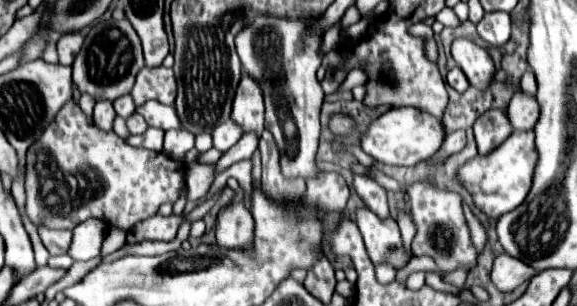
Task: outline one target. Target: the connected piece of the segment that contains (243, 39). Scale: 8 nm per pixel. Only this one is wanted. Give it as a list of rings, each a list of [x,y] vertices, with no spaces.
[[[254,20],[250,28],[244,28],[238,34],[236,48],[238,56],[242,60],[242,68],[250,72],[258,84],[262,84],[264,96],[266,96],[266,130],[274,134],[274,140],[280,150],[280,168],[284,178],[316,178],[320,174],[316,166],[316,150],[318,150],[318,136],[320,136],[320,108],[324,102],[324,92],[320,88],[320,82],[316,78],[316,70],[320,66],[320,42],[322,36],[306,36],[306,28],[310,28],[314,20],[310,22],[294,22],[294,20]]]

